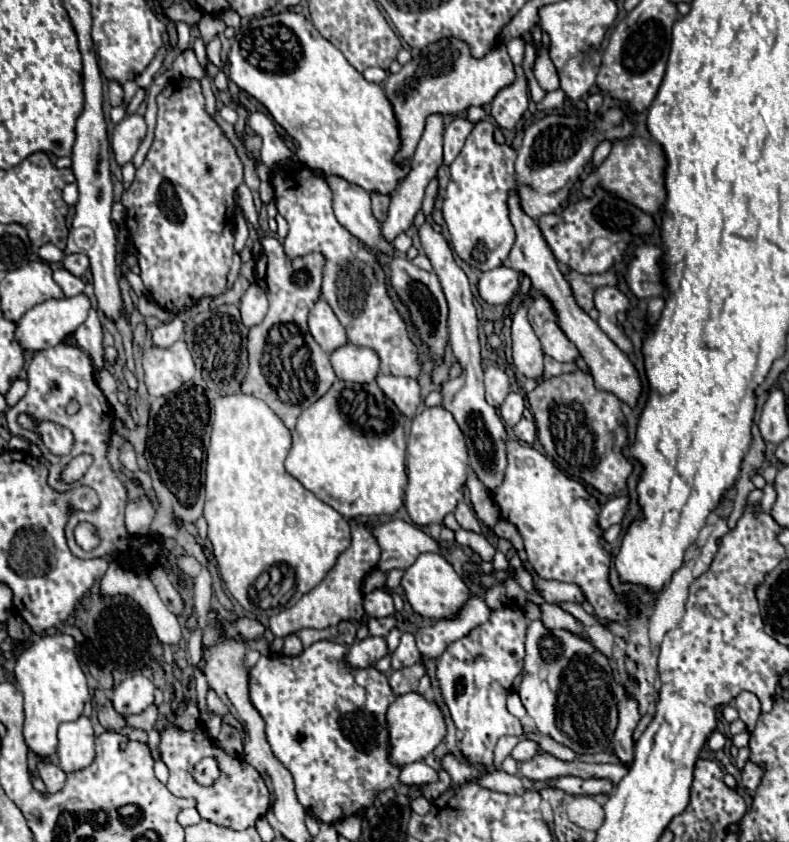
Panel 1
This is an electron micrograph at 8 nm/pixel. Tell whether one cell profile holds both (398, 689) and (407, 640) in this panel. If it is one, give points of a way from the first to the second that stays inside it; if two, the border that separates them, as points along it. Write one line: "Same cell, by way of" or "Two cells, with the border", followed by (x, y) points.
Two cells, with the border (392, 670), (402, 670), (403, 668), (413, 666), (415, 662), (418, 662), (421, 659)

